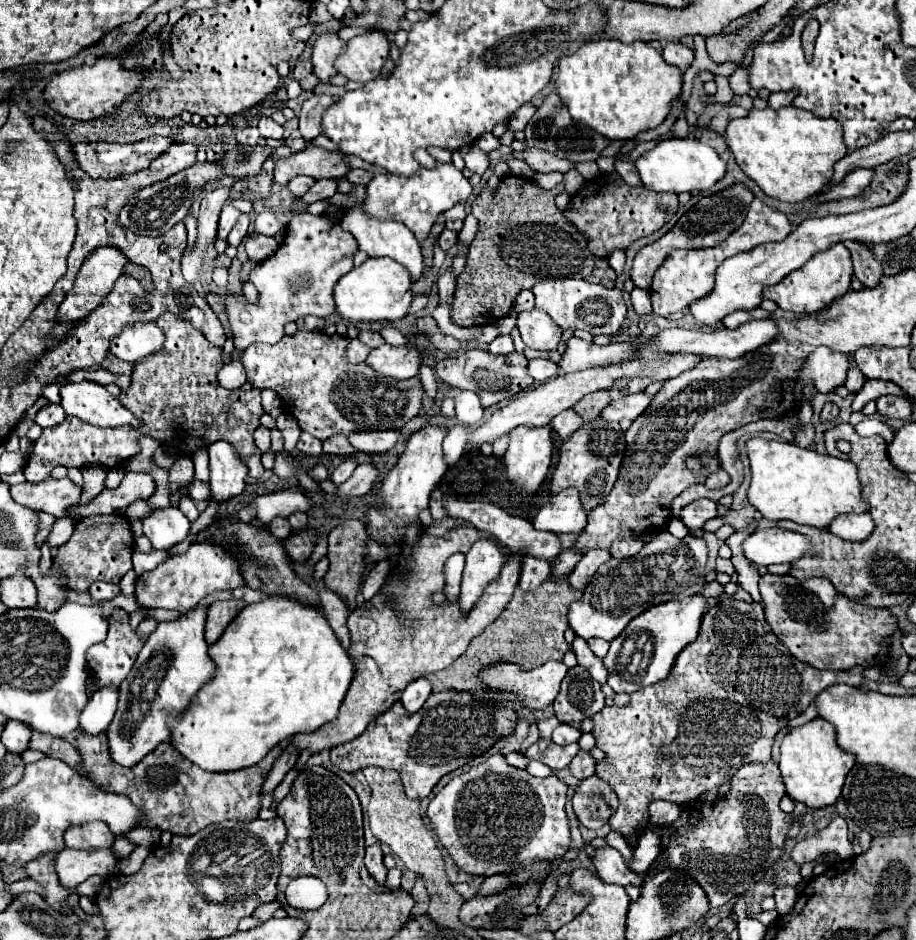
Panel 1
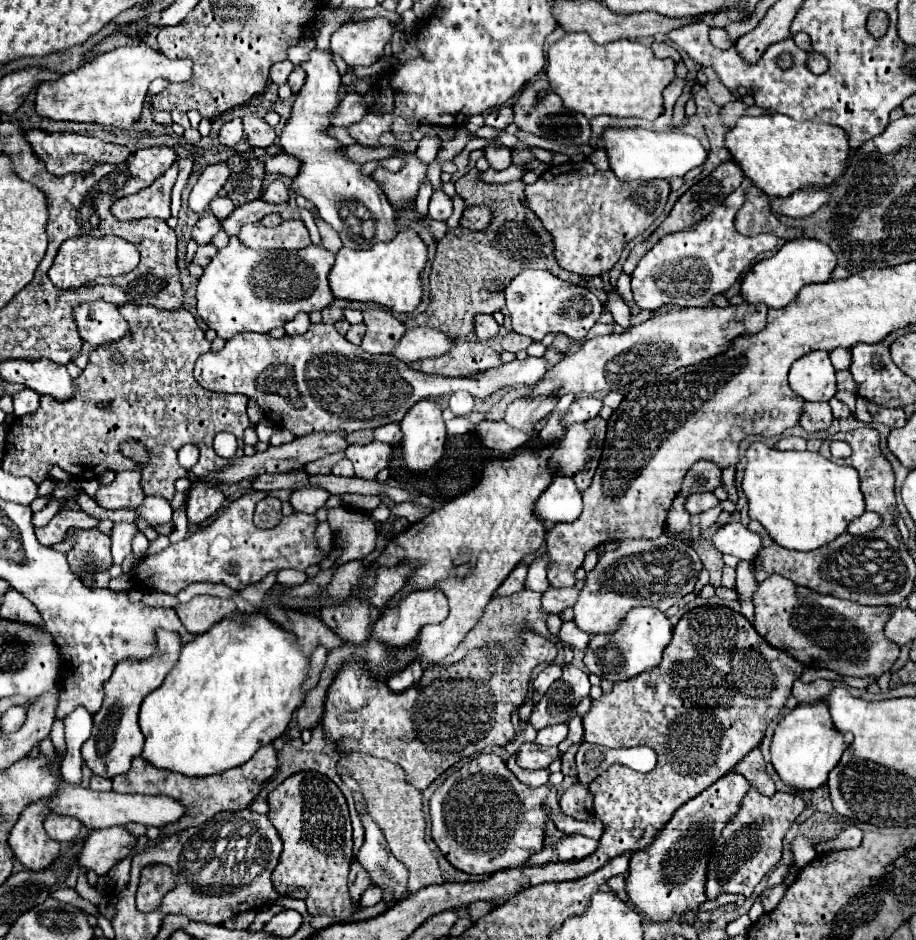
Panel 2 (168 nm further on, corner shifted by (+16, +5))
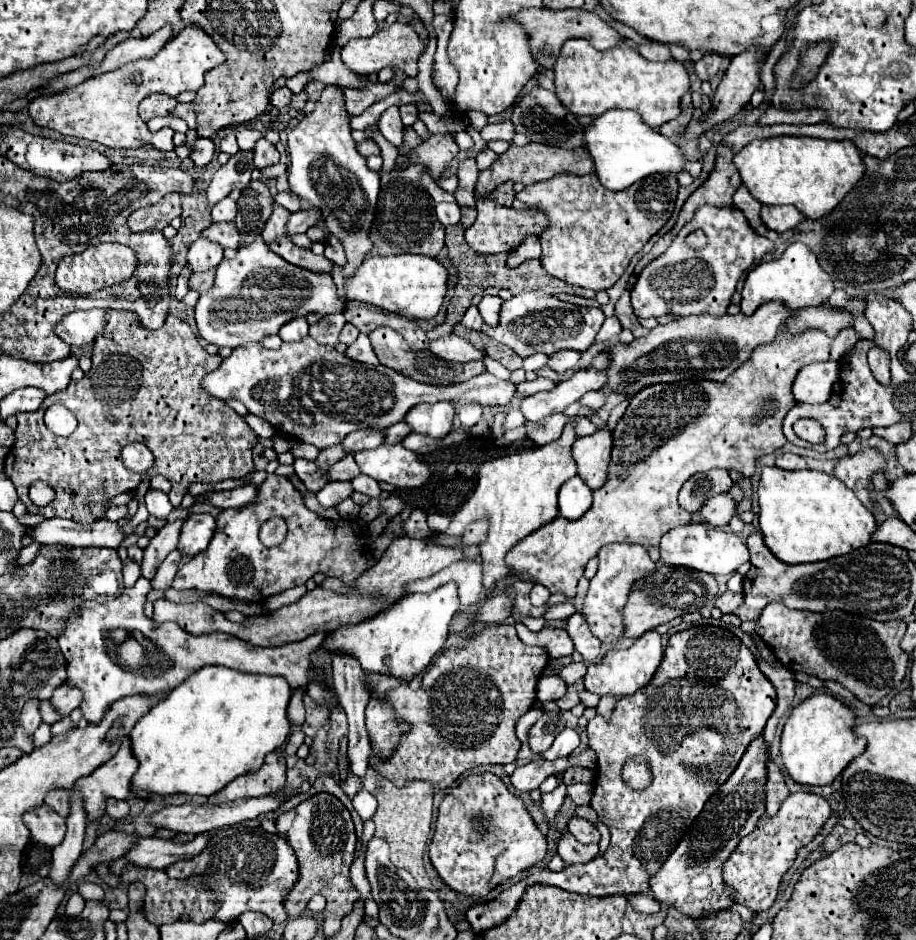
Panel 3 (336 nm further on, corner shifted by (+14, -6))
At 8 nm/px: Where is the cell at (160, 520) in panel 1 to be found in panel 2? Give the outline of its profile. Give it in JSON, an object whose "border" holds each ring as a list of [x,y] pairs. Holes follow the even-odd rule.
{"border":[[[146,496],[138,508],[138,514],[148,524],[164,524],[164,522],[172,520],[170,502],[164,500],[162,496]]]}

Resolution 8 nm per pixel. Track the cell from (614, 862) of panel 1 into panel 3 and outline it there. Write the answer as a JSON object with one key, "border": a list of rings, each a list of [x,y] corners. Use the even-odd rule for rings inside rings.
{"border":[[[566,831],[558,843],[558,855],[566,865],[588,863],[598,855],[598,843],[580,843]]]}

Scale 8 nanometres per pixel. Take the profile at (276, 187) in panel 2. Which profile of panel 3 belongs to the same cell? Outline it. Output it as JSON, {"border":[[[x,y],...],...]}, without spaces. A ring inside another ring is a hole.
{"border":[[[274,203],[274,209],[272,209],[272,215],[270,219],[266,221],[266,227],[262,231],[262,237],[264,241],[270,241],[270,239],[276,239],[280,235],[284,235],[284,225],[286,225],[286,219],[290,217],[290,211],[284,209],[282,205]]]}

